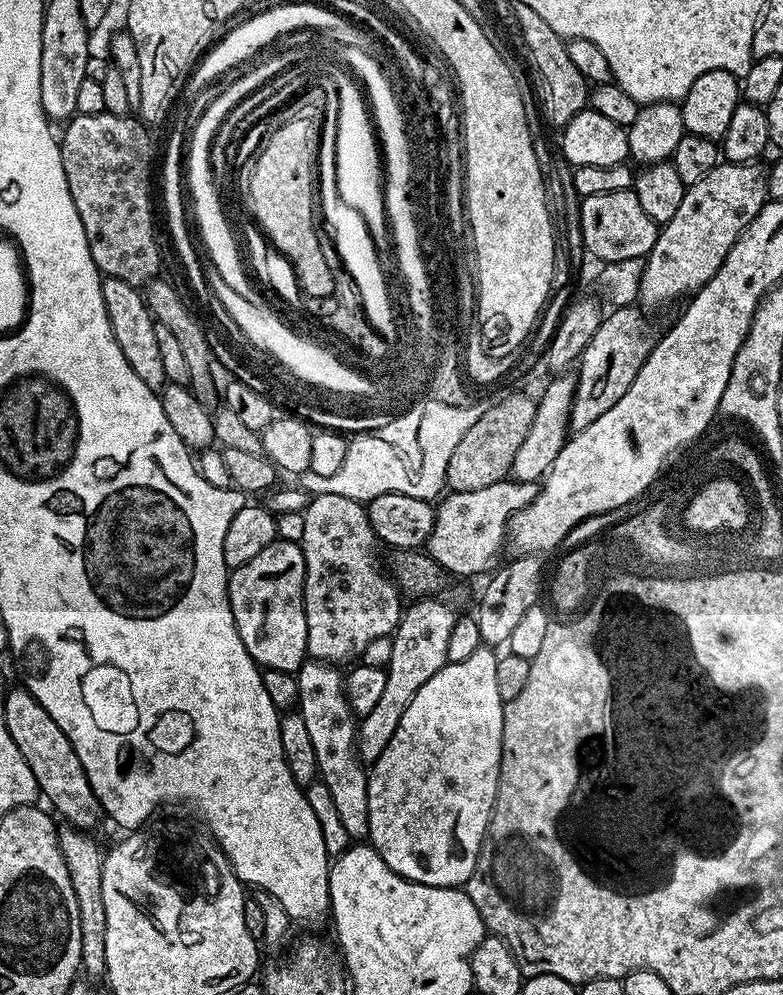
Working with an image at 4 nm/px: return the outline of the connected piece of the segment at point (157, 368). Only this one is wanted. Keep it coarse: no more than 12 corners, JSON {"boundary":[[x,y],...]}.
{"boundary":[[100,281],[114,342],[160,393],[169,383],[145,293]]}

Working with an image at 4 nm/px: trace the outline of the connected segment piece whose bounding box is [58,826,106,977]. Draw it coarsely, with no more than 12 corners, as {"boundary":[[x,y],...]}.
{"boundary":[[59,829],[78,898],[80,963],[105,975],[102,848],[87,831]]}

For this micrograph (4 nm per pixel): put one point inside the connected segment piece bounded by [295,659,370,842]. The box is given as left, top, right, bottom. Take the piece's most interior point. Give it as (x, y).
(330, 721)

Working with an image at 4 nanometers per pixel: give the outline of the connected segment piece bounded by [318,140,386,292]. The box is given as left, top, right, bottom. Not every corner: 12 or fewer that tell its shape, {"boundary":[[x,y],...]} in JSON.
{"boundary":[[336,140],[318,144],[318,208],[358,292],[386,279],[362,214],[338,194]]}

